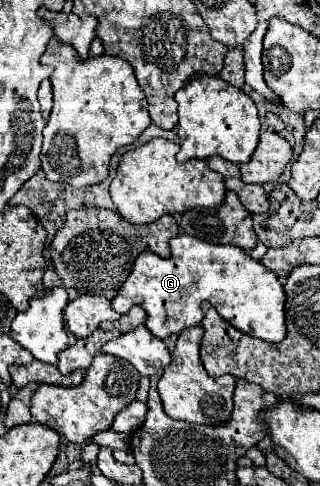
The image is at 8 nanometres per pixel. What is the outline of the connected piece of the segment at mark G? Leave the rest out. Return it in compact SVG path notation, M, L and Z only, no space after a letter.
M185 233L175 235L169 241L169 245L171 245L171 257L167 257L167 259L161 259L159 255L153 255L147 251L139 253L129 277L119 287L117 295L113 299L109 299L111 307L117 313L127 313L133 305L143 307L147 313L147 321L145 321L147 329L155 337L165 339L165 337L181 333L187 327L197 325L203 319L201 303L211 301L213 307L219 311L219 315L229 319L229 323L233 327L237 327L239 331L253 335L257 339L269 341L269 343L279 343L285 339L285 311L283 311L285 293L283 293L283 285L279 283L279 279L273 271L269 271L265 265L261 265L259 261L249 257L243 249L237 249L233 245L213 245L213 243L201 241L201 239L185 235Z

